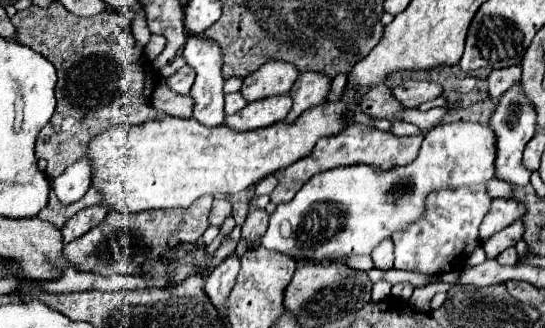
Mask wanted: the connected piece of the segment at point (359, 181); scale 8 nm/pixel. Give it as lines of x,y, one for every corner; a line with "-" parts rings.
456,122
456,124
438,124
426,132
418,158
402,168
376,172
372,168
352,166
352,168
334,168
312,176
304,188
294,196
292,202
280,204
270,216
268,232
262,238
262,246
276,250
288,256
300,256
312,262
322,262
326,258
340,258
350,254
370,254
384,238
390,238
392,232
406,228
412,220
418,220
424,214
424,198
430,192
440,188
456,188
464,184
482,184
494,178
494,160
496,160
496,134
490,126

